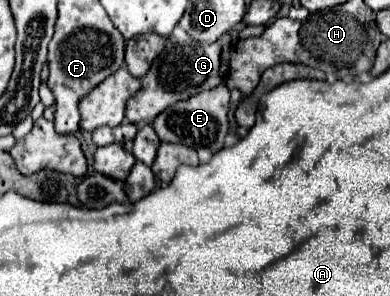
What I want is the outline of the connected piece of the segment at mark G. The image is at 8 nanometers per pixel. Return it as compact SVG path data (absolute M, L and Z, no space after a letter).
M224 34L214 44L200 44L196 40L190 40L186 44L172 44L166 50L162 50L162 54L158 54L158 58L152 62L148 74L142 78L140 92L128 100L126 118L134 124L154 120L164 108L180 100L186 100L196 92L212 90L224 84L228 72L230 48L232 48L232 38L230 34Z

